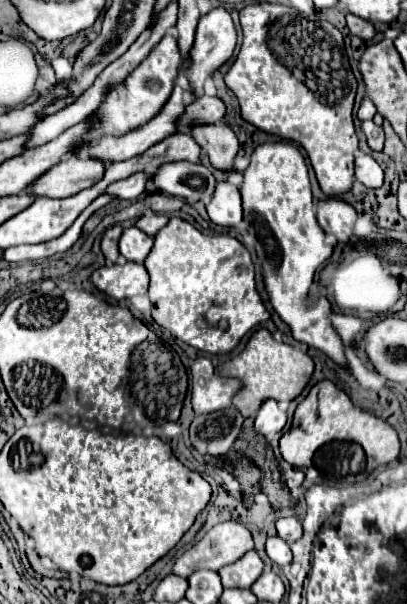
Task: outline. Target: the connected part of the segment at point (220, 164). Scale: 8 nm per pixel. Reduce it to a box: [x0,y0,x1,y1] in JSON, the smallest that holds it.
[192,123,238,173]

